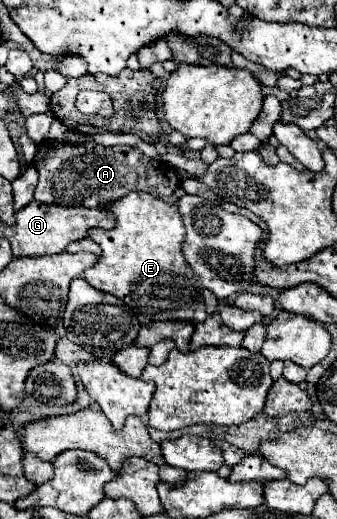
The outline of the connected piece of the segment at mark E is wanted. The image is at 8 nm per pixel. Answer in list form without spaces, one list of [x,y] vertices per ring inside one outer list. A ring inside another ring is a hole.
[[[131,192],[125,198],[107,204],[107,208],[115,214],[117,226],[113,230],[89,230],[87,236],[101,246],[103,254],[99,262],[83,274],[83,278],[93,288],[121,298],[129,308],[137,308],[141,324],[155,320],[203,322],[207,314],[201,282],[181,250],[185,226],[175,204],[163,202],[147,192]]]

